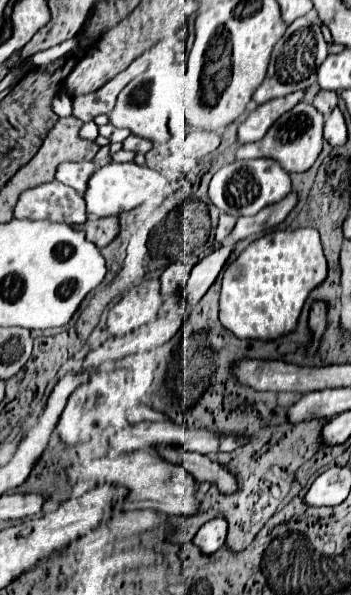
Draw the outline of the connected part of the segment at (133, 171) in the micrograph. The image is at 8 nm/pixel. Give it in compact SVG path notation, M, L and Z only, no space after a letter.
M110 162L98 168L88 182L88 190L84 196L86 206L88 206L88 218L118 216L124 210L132 210L138 204L142 204L148 196L152 196L158 188L162 188L164 184L166 184L166 178L148 166L138 166L136 162L126 162L126 164Z

